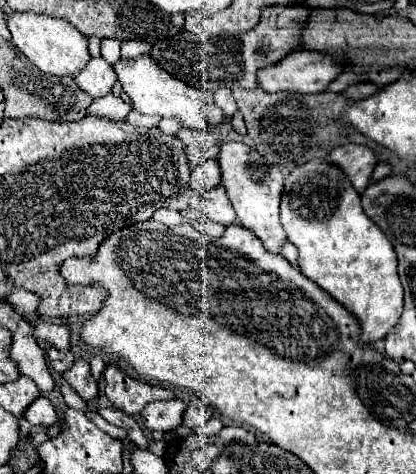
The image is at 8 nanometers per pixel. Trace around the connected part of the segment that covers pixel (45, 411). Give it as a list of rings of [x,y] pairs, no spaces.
[[[39,396],[25,412],[23,412],[23,418],[31,424],[31,426],[53,426],[57,422],[57,414],[51,406],[51,402],[45,398],[45,396]]]

